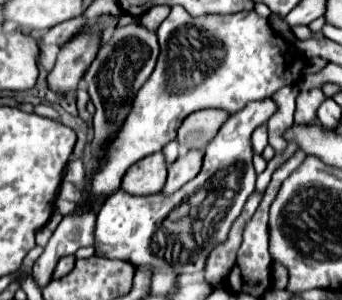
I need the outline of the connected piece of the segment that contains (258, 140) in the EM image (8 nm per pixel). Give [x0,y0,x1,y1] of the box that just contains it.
[251,125,267,155]

